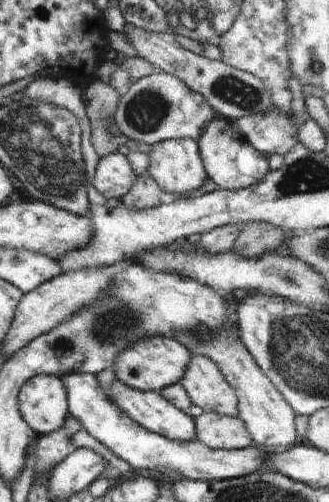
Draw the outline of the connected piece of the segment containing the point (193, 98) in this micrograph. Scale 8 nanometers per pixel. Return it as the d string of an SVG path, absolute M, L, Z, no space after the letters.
M149 70L140 80L133 80L127 93L121 96L114 113L114 125L127 139L153 145L173 138L193 138L197 141L202 127L213 116L219 117L219 114L208 104L207 99L190 90L177 76L173 77L160 70Z

